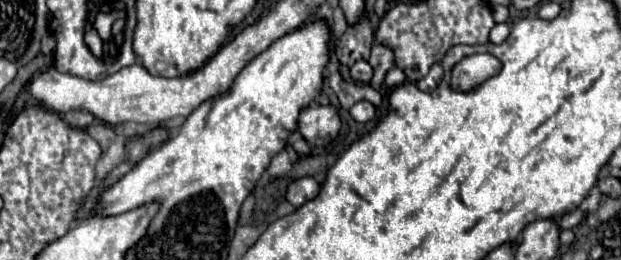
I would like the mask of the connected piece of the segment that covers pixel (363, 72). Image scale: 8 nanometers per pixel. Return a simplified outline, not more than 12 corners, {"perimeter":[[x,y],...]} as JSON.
{"perimeter":[[356,61],[350,67],[350,77],[356,83],[372,79],[368,61]]}

